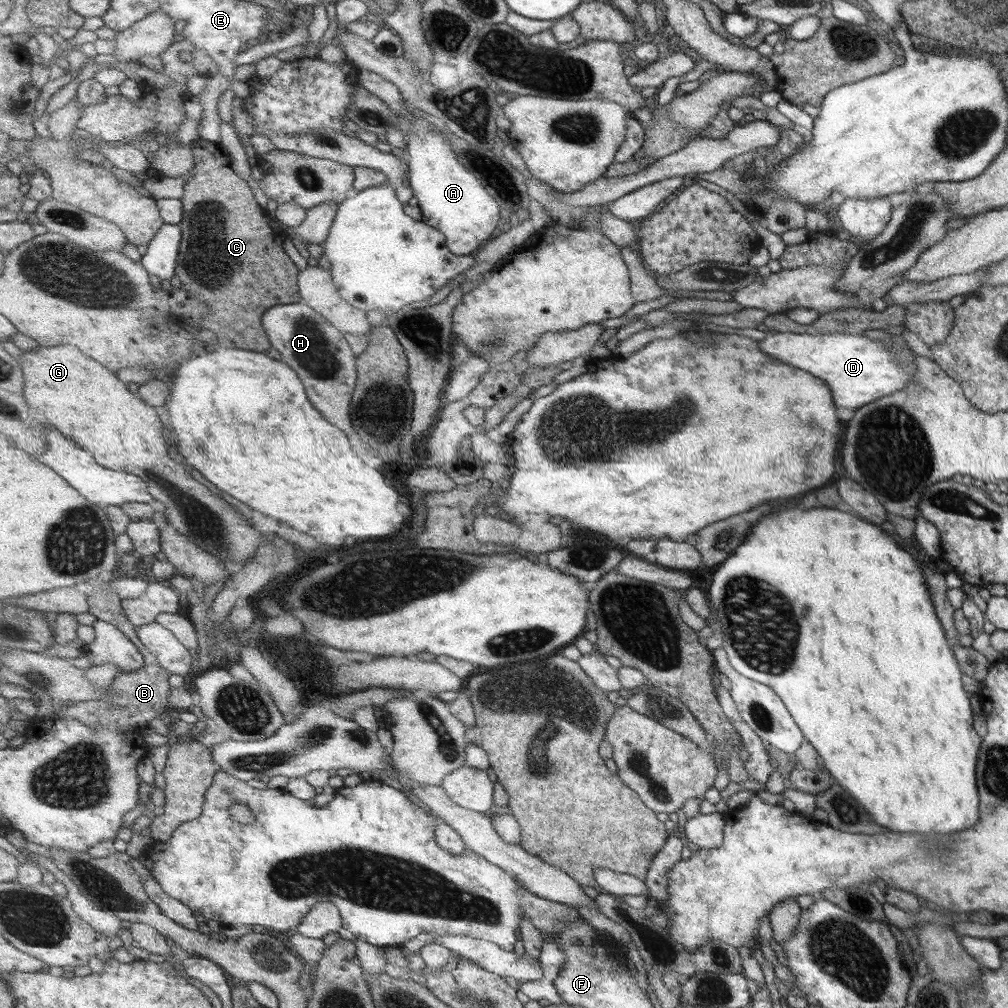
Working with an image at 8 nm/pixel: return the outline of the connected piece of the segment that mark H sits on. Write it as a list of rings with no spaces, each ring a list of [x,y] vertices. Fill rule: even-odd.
[[[283,304],[269,309],[264,314],[264,327],[272,346],[285,358],[283,362],[291,364],[299,372],[299,379],[306,385],[306,393],[327,420],[349,437],[355,436],[351,422],[351,406],[354,391],[358,383],[357,356],[341,332],[326,316],[320,314],[309,304]]]

